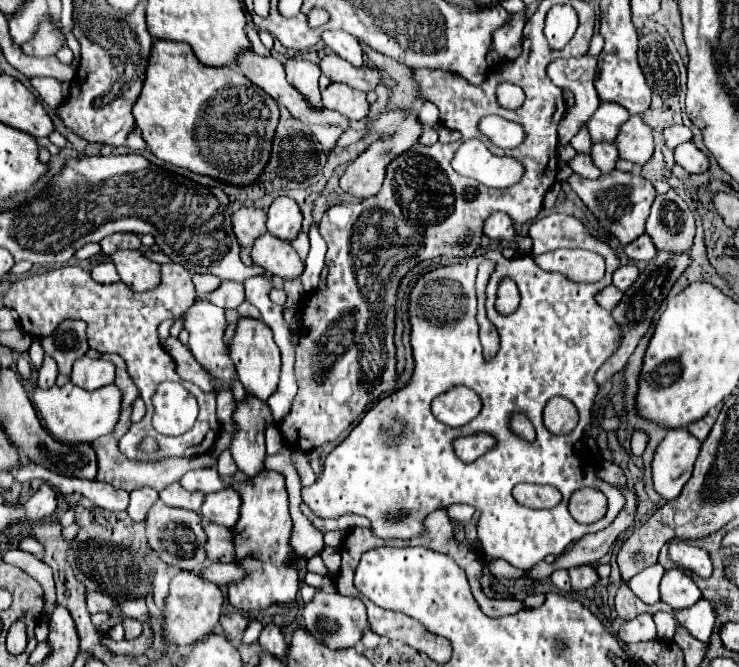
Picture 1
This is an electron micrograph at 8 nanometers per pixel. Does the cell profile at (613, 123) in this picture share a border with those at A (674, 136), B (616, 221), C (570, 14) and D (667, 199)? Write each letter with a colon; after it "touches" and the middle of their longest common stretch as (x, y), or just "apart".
A: apart
B: apart
C: apart
D: apart

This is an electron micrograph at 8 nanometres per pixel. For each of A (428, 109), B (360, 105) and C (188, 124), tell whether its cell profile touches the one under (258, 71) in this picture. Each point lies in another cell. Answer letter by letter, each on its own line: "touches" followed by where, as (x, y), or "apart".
A: apart
B: touches (336, 111)
C: touches (256, 85)

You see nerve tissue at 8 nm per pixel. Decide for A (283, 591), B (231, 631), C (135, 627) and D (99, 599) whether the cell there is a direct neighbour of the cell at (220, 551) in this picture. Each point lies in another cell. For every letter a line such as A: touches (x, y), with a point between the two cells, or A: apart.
A: touches (233, 544)
B: apart
C: apart
D: apart

